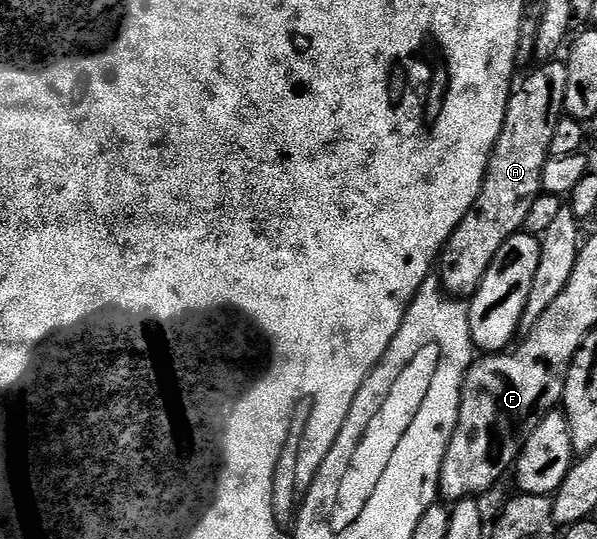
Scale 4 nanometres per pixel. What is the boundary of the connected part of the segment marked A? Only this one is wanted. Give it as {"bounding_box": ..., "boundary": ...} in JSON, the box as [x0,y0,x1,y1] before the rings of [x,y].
{"bounding_box":[440,62,568,298],"boundary":[[[544,62],[536,67],[521,84],[519,81],[515,85],[512,95],[508,97],[506,118],[502,122],[498,142],[488,157],[482,190],[478,190],[474,206],[470,206],[466,218],[458,222],[454,234],[450,234],[440,251],[440,284],[453,298],[470,298],[480,289],[486,270],[490,270],[490,262],[494,262],[494,254],[502,250],[502,242],[523,229],[530,206],[534,206],[537,196],[541,195],[540,175],[550,158],[555,126],[564,112],[568,65],[564,62]]]}

